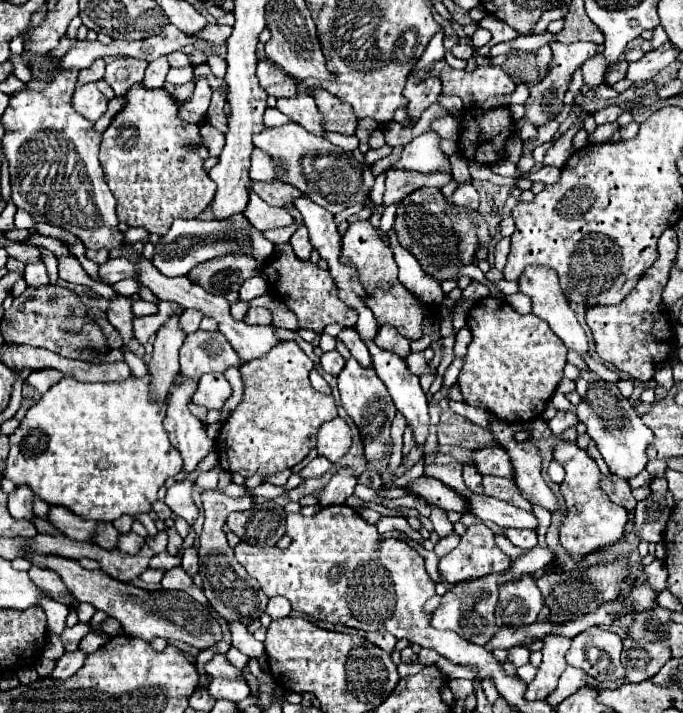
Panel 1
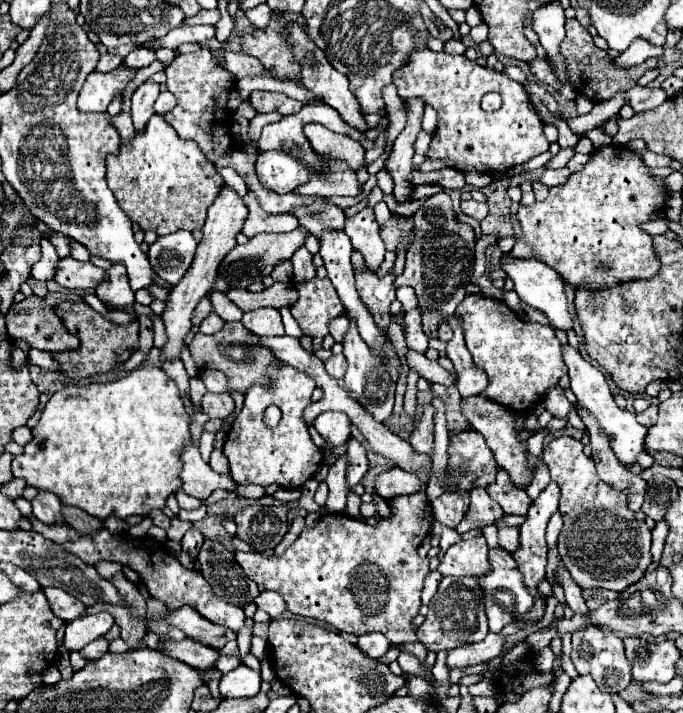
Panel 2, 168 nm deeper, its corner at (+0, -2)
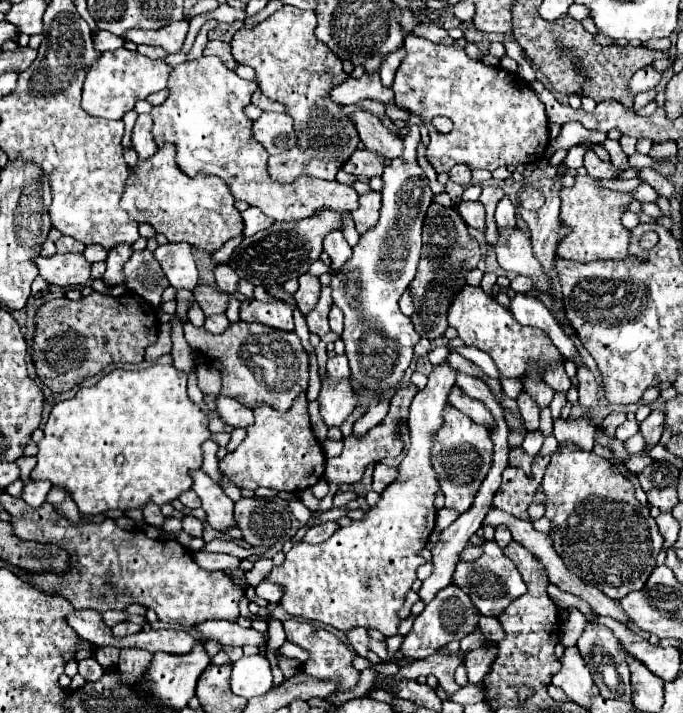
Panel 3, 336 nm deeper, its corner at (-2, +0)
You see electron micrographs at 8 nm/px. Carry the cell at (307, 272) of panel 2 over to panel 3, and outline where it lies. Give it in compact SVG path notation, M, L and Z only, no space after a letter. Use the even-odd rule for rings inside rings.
M305 274L299 278L299 290L293 294L293 298L295 298L297 308L301 310L303 316L315 308L317 300L319 300L319 292L321 292L321 286L315 276Z

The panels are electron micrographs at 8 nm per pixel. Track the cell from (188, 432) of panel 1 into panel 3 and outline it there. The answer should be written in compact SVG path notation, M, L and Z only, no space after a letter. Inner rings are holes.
M203 470L191 472L193 490L203 502L203 510L207 512L207 522L217 532L227 532L235 526L233 518L233 500L223 492L219 484L215 484Z

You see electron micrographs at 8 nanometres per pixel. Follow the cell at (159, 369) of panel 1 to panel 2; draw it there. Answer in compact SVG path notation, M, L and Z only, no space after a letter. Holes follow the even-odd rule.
M223 184L219 196L215 198L215 202L211 204L211 208L207 212L207 220L203 224L203 240L199 242L195 262L191 264L191 270L187 270L187 274L179 280L179 284L171 288L169 300L165 302L165 312L161 314L161 318L165 322L165 332L167 332L167 342L161 348L161 356L167 362L173 362L173 360L181 358L181 352L185 348L183 340L185 340L187 332L191 330L191 314L193 314L195 306L199 304L199 300L211 290L219 262L235 248L235 244L237 244L235 236L241 232L247 214L249 212L247 212L247 206L245 206L243 198L229 184Z

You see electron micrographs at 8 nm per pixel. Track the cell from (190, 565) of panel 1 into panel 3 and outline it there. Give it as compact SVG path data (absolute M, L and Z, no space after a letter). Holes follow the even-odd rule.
M187 514L187 516L181 518L181 522L183 522L183 530L185 530L187 534L197 536L197 538L203 534L203 524L201 524L195 516L189 516L189 514Z

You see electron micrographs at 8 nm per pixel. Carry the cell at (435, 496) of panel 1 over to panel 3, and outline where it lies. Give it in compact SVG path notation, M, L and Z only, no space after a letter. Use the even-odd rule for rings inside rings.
M375 464L375 472L373 472L373 490L375 492L383 492L385 486L389 486L393 480L397 478L397 470L391 468L391 466L385 466L385 464Z

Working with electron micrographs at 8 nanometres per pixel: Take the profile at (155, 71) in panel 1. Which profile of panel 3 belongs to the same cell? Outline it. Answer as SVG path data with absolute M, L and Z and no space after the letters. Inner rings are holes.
M139 116L133 128L133 148L141 160L147 160L157 152L157 146L153 144L151 136L151 116Z

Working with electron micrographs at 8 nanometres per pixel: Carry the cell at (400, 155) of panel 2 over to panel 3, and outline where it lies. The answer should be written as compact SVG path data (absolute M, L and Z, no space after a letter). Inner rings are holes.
M419 126L409 128L411 134L403 140L403 158L393 160L383 172L379 222L361 234L353 248L353 258L345 262L341 272L337 272L329 284L333 288L333 302L345 314L341 340L345 342L351 374L363 388L381 396L393 394L399 388L399 380L409 368L413 348L419 342L411 318L399 310L399 298L411 284L419 264L421 226L427 208L433 202L433 192L415 158L415 148L421 142Z

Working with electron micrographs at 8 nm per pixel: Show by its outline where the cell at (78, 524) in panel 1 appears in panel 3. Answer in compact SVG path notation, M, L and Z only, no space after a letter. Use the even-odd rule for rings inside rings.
M29 480L29 482L23 486L21 498L23 498L29 506L37 508L37 506L41 506L41 504L45 502L45 496L47 496L49 490L51 490L51 484L49 484L47 480Z

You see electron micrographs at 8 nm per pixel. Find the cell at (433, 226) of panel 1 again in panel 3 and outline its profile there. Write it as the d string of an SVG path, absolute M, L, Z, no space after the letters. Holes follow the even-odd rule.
M435 202L429 206L425 216L423 240L425 244L423 244L419 268L413 282L409 284L409 292L415 304L415 312L411 320L421 338L435 340L443 336L443 332L447 330L449 302L453 302L457 292L465 286L467 272L477 268L481 252L479 252L479 244L467 234L467 224L463 222L463 218L453 208L445 208Z

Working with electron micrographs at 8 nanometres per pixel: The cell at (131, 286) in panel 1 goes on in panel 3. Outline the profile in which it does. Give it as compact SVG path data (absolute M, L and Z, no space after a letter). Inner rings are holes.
M189 322L183 326L185 338L193 350L199 350L207 364L221 370L221 394L235 398L247 408L267 404L279 412L287 412L293 400L309 386L309 356L295 332L265 328L259 322L231 324L223 334L211 334L205 328L195 328Z

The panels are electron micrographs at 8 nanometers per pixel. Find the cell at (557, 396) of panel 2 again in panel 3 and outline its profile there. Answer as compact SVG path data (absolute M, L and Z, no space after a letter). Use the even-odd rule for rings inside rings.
M553 362L553 364L545 364L545 372L543 372L543 380L555 390L555 392L567 392L571 386L569 376L563 370L563 362Z

